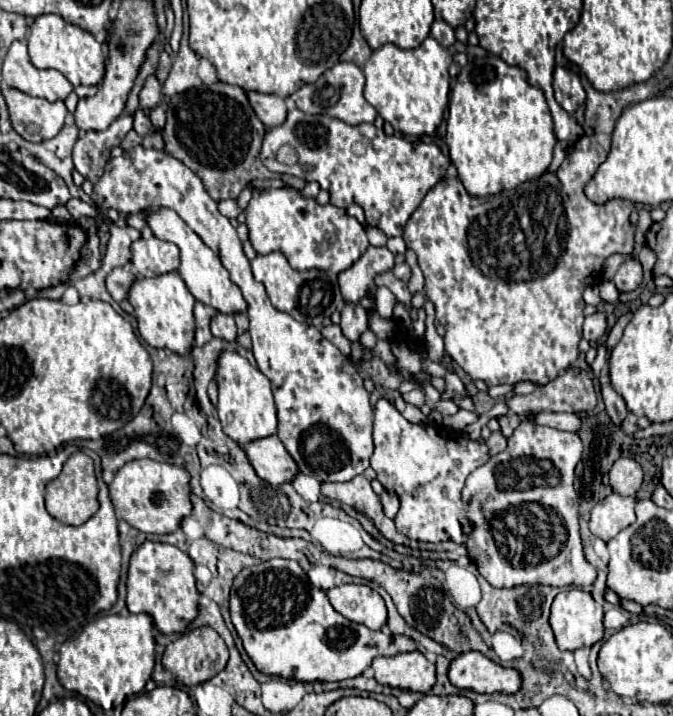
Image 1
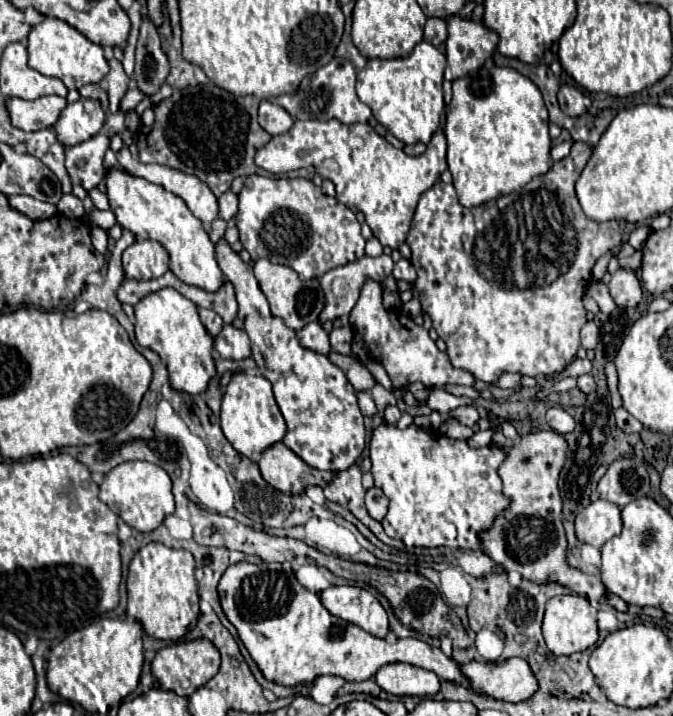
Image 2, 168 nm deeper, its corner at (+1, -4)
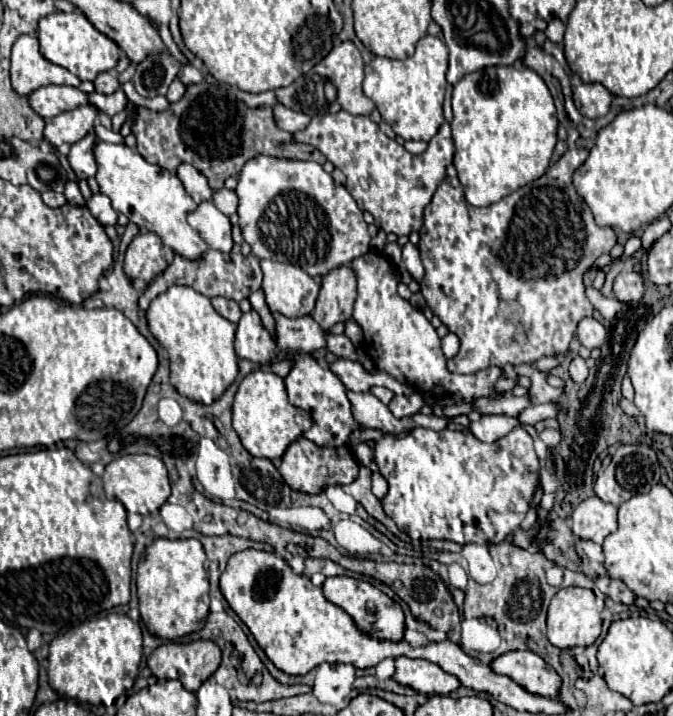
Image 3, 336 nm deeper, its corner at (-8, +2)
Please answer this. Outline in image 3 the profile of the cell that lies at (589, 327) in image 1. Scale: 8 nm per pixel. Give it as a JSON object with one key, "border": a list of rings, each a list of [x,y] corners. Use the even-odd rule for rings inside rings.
{"border":[[[585,317],[579,325],[577,325],[577,341],[587,347],[589,351],[595,347],[601,347],[609,340],[609,332],[597,319],[593,317]]]}

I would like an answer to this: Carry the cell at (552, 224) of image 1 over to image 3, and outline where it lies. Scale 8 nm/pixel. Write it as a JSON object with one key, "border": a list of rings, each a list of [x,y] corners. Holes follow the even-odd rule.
{"border":[[[573,147],[573,149],[567,149],[563,153],[563,157],[551,165],[547,169],[547,173],[543,177],[539,177],[537,181],[513,191],[511,195],[503,197],[499,203],[493,203],[489,207],[473,207],[465,201],[465,195],[463,195],[463,189],[461,189],[461,183],[459,181],[451,181],[451,179],[445,179],[431,203],[425,207],[425,223],[423,227],[419,229],[419,251],[421,251],[421,259],[423,259],[423,267],[425,267],[425,275],[423,275],[423,281],[421,281],[421,293],[427,301],[427,305],[431,307],[431,311],[449,327],[451,333],[455,333],[459,339],[461,339],[461,347],[459,347],[459,353],[451,359],[447,359],[447,369],[451,373],[461,373],[461,375],[473,375],[477,371],[483,371],[487,367],[505,367],[507,363],[511,365],[517,365],[517,363],[533,363],[537,361],[539,357],[543,355],[557,355],[557,353],[565,353],[569,349],[569,343],[571,339],[575,337],[575,329],[577,329],[577,323],[583,319],[583,317],[589,317],[593,313],[593,305],[589,303],[587,295],[585,295],[585,287],[583,287],[583,273],[595,263],[595,259],[603,253],[609,253],[611,247],[617,243],[617,235],[613,229],[609,227],[599,227],[593,219],[593,213],[591,209],[585,205],[585,201],[579,197],[579,193],[573,189],[573,173],[583,165],[585,157],[589,155],[587,149],[581,149],[581,147]]]}

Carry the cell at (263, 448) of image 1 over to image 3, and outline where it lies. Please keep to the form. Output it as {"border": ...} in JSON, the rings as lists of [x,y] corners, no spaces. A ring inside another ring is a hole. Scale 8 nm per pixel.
{"border":[[[301,437],[295,443],[291,443],[289,449],[285,451],[285,455],[281,457],[279,473],[283,475],[285,483],[291,489],[315,495],[315,493],[321,493],[329,485],[347,485],[347,483],[353,483],[357,479],[357,473],[359,473],[359,463],[355,459],[353,447],[349,449],[349,445],[319,447],[313,441]]]}

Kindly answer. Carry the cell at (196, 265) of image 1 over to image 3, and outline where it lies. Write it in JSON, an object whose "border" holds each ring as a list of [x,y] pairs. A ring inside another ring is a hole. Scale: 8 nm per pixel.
{"border":[[[95,141],[93,155],[97,163],[95,179],[99,183],[101,193],[111,199],[115,211],[129,217],[129,221],[133,221],[135,225],[159,235],[161,241],[173,251],[177,251],[181,257],[201,257],[201,253],[207,249],[207,243],[187,223],[187,213],[195,211],[197,203],[187,195],[177,175],[169,173],[159,165],[147,163],[135,149],[129,149],[127,145]]]}

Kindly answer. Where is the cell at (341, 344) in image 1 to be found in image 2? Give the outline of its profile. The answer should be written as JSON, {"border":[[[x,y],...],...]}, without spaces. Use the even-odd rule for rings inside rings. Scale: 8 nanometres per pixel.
{"border":[[[308,323],[308,327],[296,331],[300,335],[300,343],[304,343],[304,347],[312,349],[312,351],[320,351],[324,355],[328,355],[332,351],[330,347],[330,337],[328,333],[322,329],[320,323]]]}

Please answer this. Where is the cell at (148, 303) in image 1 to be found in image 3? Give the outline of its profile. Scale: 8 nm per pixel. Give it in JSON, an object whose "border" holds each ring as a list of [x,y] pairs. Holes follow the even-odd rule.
{"border":[[[183,285],[169,287],[151,301],[147,309],[147,321],[155,339],[169,353],[171,385],[179,395],[195,403],[211,405],[235,381],[239,373],[239,357],[233,349],[237,323],[221,317],[205,295]]]}

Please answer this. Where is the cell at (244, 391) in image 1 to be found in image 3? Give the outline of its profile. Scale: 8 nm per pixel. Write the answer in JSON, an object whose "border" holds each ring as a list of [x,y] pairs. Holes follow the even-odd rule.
{"border":[[[257,369],[241,381],[233,401],[233,429],[237,431],[243,447],[253,457],[279,461],[285,449],[293,441],[297,441],[309,427],[311,427],[311,419],[303,409],[297,409],[289,403],[285,383],[279,375],[265,369]]]}

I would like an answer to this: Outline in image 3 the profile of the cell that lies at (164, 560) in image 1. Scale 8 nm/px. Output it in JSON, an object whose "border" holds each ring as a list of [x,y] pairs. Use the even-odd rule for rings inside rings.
{"border":[[[155,539],[137,569],[137,595],[139,595],[140,617],[151,635],[161,639],[179,639],[199,631],[209,615],[209,577],[205,571],[205,551],[197,539]]]}

